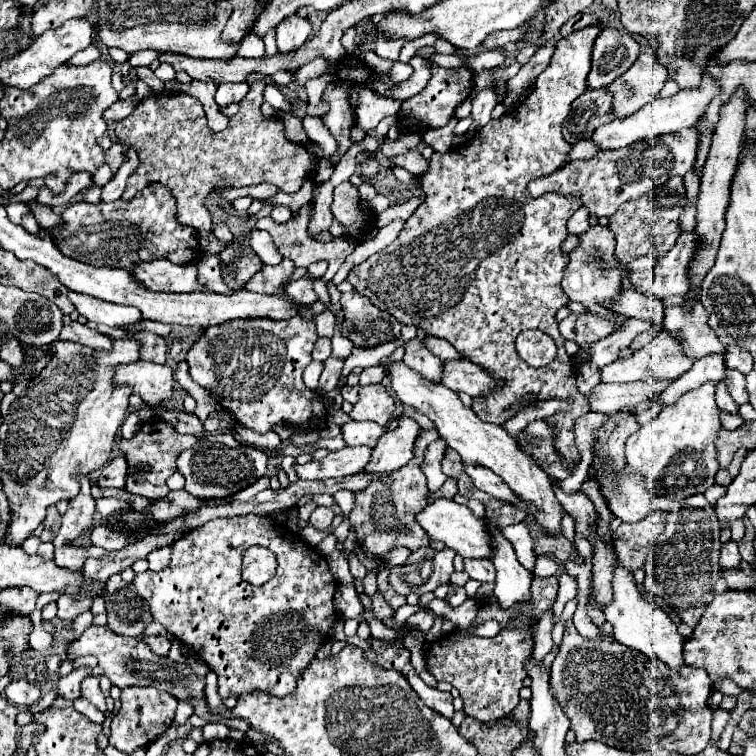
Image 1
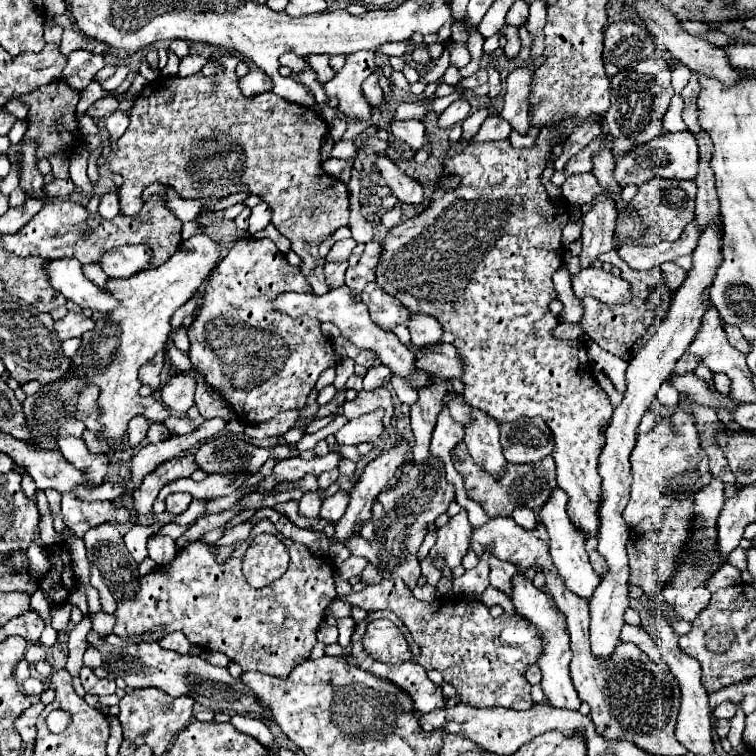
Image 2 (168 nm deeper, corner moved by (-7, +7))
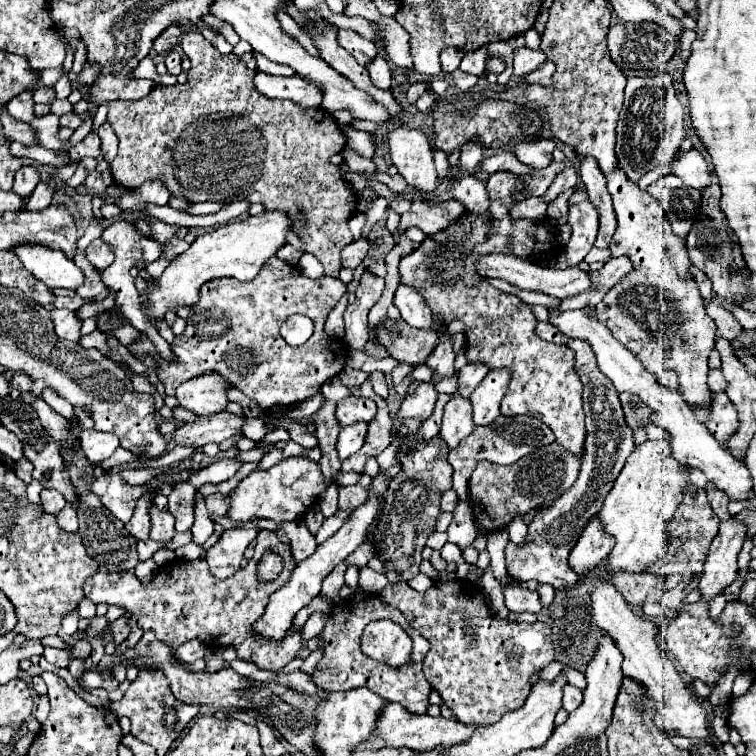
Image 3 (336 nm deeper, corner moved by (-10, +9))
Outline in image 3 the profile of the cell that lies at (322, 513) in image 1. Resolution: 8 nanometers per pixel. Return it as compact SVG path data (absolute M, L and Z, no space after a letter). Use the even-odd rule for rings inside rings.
M361 485L353 487L339 487L339 509L357 509L367 501L367 489Z

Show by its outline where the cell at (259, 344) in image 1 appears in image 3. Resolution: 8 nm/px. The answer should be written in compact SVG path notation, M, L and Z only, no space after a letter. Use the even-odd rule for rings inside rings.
M271 257L249 283L225 277L207 281L199 289L199 301L191 307L183 339L175 337L171 343L175 355L171 361L161 359L145 333L139 333L137 343L131 343L129 351L155 359L157 375L167 395L173 395L183 381L213 369L227 377L233 387L257 401L265 411L273 405L289 407L313 397L317 387L335 377L347 363L345 349L333 351L333 337L323 329L329 311L345 291L347 285L337 277L309 279L297 267ZM295 313L307 315L315 323L315 333L301 347L289 347L279 335L279 327Z

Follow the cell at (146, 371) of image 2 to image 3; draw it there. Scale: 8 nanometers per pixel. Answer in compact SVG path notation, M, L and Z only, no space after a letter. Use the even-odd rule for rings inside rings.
M133 375L131 381L133 381L133 389L137 391L137 393L153 393L155 391L155 387L149 383L149 379L147 379L147 375L139 375L139 377L134 377Z

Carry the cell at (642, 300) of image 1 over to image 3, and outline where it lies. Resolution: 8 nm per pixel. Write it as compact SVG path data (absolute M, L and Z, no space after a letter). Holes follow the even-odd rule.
M489 253L489 255L483 255L479 257L477 261L477 273L479 275L487 275L487 277L497 277L497 279L505 279L513 285L517 285L519 289L525 289L525 291L541 291L541 293L547 293L547 295L553 295L557 299L565 299L565 297L571 297L571 295L579 295L583 291L587 291L591 287L591 281L589 281L589 275L585 271L581 271L579 267L571 267L571 269L553 269L553 267L539 267L539 265L533 265L531 261L527 259L521 259L521 257L515 257L515 255L495 255L495 253Z

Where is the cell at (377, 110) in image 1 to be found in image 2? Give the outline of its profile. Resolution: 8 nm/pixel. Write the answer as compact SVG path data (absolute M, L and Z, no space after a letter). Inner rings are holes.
M370 75L362 83L362 91L364 91L364 97L370 103L370 107L382 107L384 105L384 91L378 85L378 77L376 75Z

